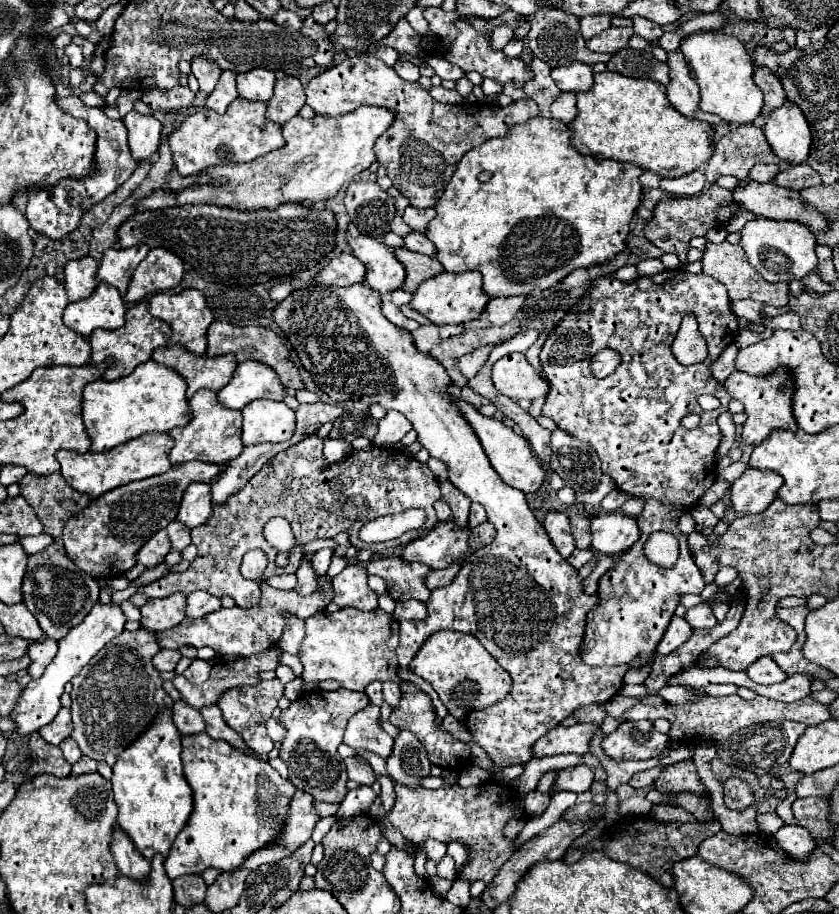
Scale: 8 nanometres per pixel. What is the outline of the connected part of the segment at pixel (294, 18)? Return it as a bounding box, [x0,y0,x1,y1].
[272,8,306,28]

